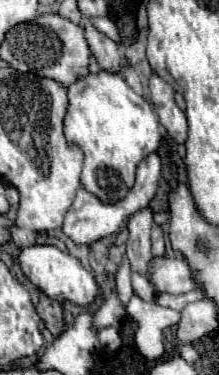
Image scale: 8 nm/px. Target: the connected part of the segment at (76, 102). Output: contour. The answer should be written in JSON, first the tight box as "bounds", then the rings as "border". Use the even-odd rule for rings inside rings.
{"bounds":[65,70,159,200],"border":[[[99,70],[73,82],[65,114],[65,138],[81,146],[85,164],[81,184],[101,200],[121,200],[135,182],[137,164],[159,148],[159,120],[147,100],[135,94],[117,72]]]}

